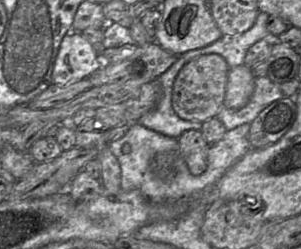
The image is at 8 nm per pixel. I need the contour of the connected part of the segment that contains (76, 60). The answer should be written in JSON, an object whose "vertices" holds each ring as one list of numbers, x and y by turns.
{"vertices":[[76,31,67,33,60,44,52,71,52,83,66,86,86,79,102,67,95,47]]}

